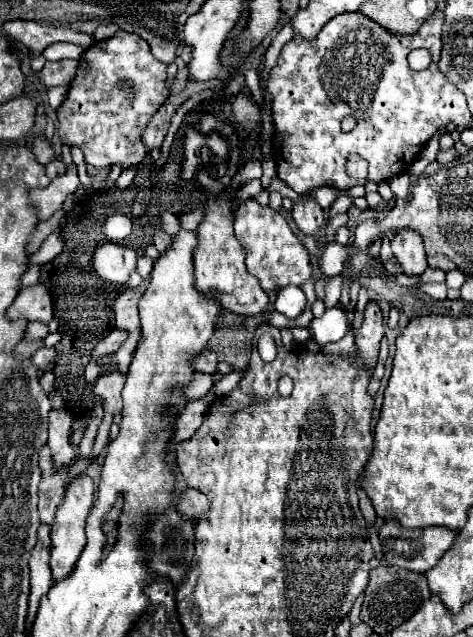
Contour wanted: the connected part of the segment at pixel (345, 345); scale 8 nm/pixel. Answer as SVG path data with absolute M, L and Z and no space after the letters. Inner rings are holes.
M348 330L348 333L346 333L340 341L326 344L323 347L322 352L324 354L350 353L350 355L356 355L356 347L354 347L354 335L352 335L352 331Z

